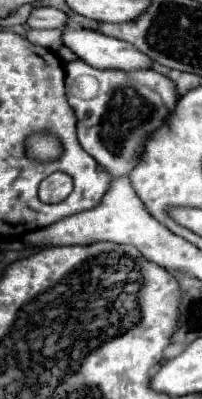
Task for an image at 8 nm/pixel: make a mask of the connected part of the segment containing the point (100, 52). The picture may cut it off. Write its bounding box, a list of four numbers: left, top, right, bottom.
[62,24,152,70]

